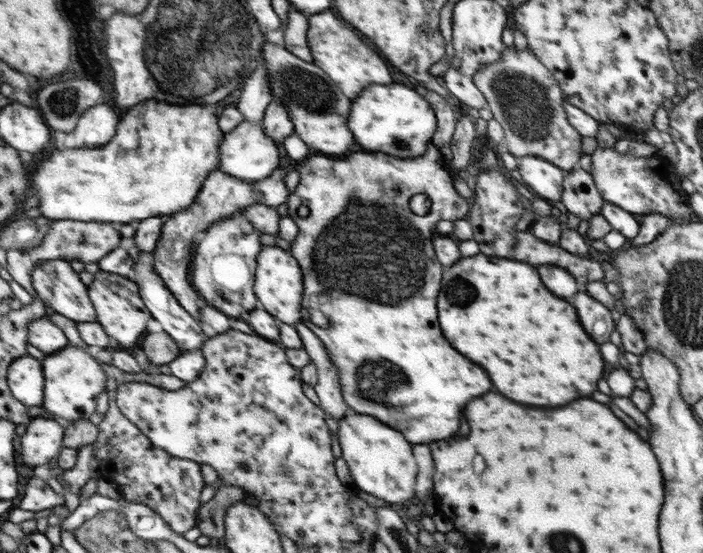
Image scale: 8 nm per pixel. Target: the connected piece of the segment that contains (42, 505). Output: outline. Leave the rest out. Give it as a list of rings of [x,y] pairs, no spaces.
[[[32,476],[26,484],[18,508],[29,512],[41,512],[61,505],[65,505],[62,493],[53,492],[53,488],[47,484],[47,481]]]

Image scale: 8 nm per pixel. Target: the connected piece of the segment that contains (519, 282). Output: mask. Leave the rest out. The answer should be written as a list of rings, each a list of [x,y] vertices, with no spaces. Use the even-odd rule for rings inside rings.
[[[483,254],[461,258],[445,268],[445,292],[437,298],[437,312],[441,312],[441,328],[445,328],[449,344],[453,344],[457,352],[465,352],[469,360],[477,360],[477,364],[493,376],[493,388],[519,404],[563,406],[575,398],[589,396],[603,374],[599,350],[579,326],[573,308],[549,294],[529,264]]]

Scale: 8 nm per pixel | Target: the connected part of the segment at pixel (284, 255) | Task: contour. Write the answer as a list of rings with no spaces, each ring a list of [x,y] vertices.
[[[265,245],[257,262],[255,287],[263,308],[269,310],[281,323],[293,326],[295,323],[300,322],[304,282],[299,262],[293,258],[293,253],[290,250],[283,250],[283,248],[276,245]]]

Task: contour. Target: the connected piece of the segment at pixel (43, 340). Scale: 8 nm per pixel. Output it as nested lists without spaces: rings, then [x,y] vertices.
[[[46,315],[29,322],[28,340],[33,347],[42,351],[45,356],[59,352],[69,346],[67,334],[59,326],[55,326]]]

